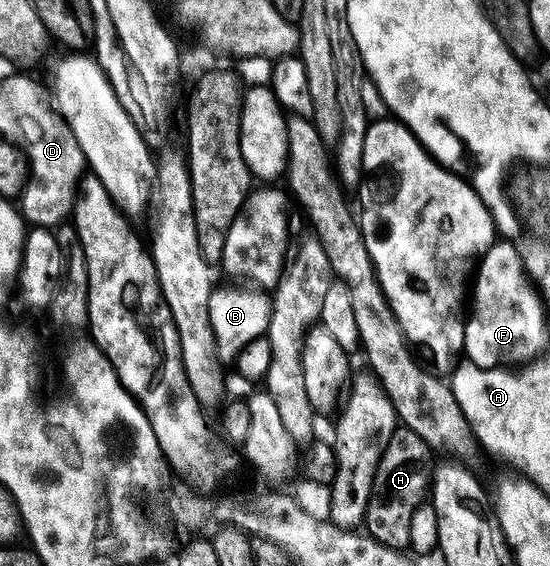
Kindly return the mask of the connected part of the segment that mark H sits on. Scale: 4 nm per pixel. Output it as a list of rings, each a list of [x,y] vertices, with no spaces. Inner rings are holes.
[[[399,426],[386,437],[379,453],[379,463],[376,466],[371,490],[367,494],[365,517],[366,535],[377,543],[400,550],[408,547],[411,519],[429,492],[433,471],[431,456],[432,449],[427,447],[420,436],[413,434],[413,430]]]

